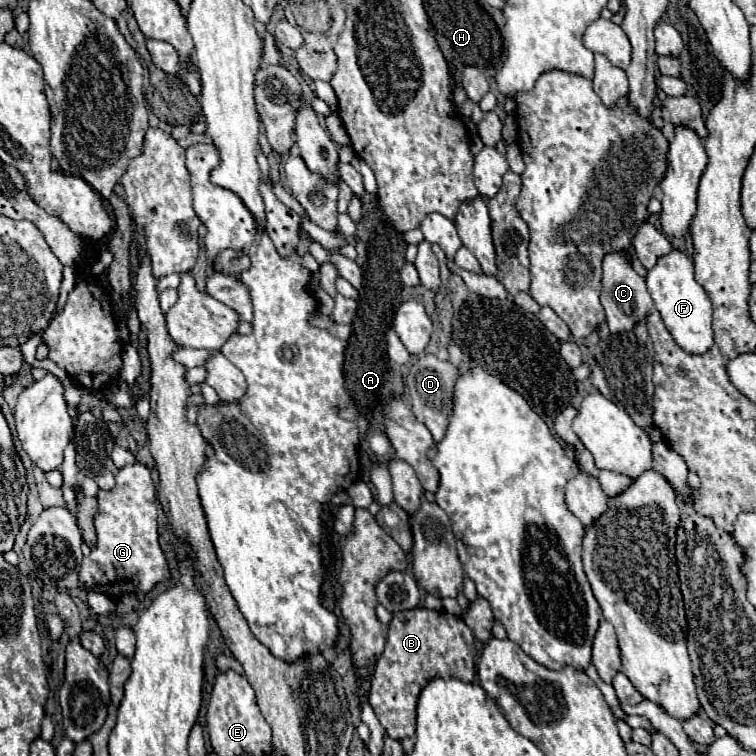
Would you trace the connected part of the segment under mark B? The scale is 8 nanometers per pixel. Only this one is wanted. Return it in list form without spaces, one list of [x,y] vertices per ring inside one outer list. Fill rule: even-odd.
[[[414,608],[394,614],[370,690],[370,704],[394,740],[412,738],[416,730],[416,698],[432,678],[458,678],[473,682],[476,675],[475,637],[462,618],[444,610]]]

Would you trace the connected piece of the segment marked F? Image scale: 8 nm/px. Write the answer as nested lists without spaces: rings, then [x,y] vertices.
[[[680,250],[664,254],[646,276],[654,306],[678,346],[690,354],[704,354],[712,344],[712,304],[704,288],[694,280],[694,262]]]

